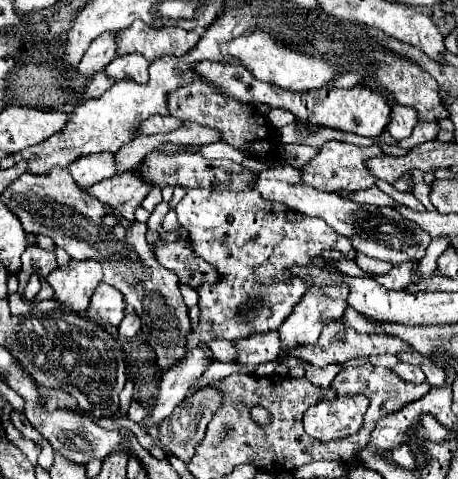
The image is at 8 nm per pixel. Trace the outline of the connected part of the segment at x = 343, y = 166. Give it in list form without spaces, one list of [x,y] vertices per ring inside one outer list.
[[[331,140],[331,142],[325,142],[321,148],[319,148],[319,154],[307,164],[303,166],[303,180],[317,188],[317,190],[327,190],[327,192],[335,192],[339,188],[345,188],[345,190],[365,190],[365,188],[371,188],[377,180],[373,180],[373,176],[369,176],[369,170],[365,168],[365,160],[373,158],[373,156],[379,156],[383,154],[379,146],[369,146],[369,148],[359,148],[359,146],[353,146],[353,144],[345,144],[345,142],[339,142],[339,140]]]

